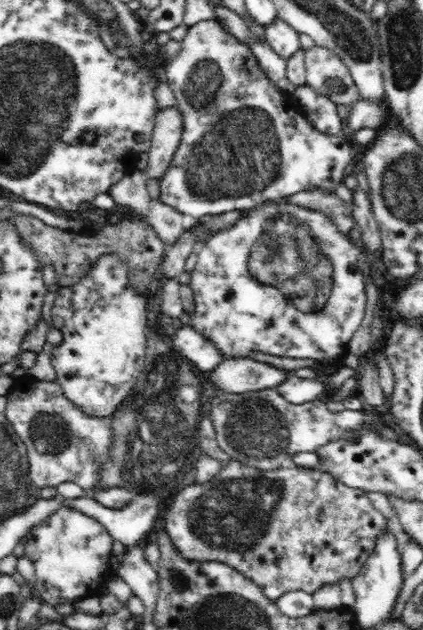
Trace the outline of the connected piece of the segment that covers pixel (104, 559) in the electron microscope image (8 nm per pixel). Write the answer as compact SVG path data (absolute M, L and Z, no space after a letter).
M60 508L56 510L46 522L38 524L30 530L26 537L25 555L34 564L36 569L36 590L47 607L51 609L56 604L72 603L72 600L80 598L98 598L107 583L115 576L110 569L110 559L113 556L112 546L114 538L107 532L107 529L90 516L73 510L73 508Z

